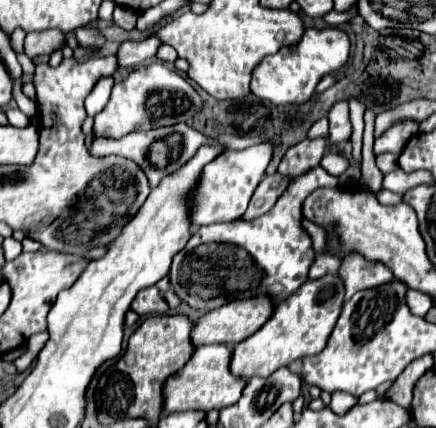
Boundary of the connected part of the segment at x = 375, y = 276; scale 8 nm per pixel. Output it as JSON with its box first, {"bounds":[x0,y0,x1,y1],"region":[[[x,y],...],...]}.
{"bounds":[338,257,394,301],"region":[[[346,257],[346,261],[342,261],[342,265],[340,265],[338,275],[342,277],[342,281],[346,285],[346,301],[358,291],[374,289],[374,287],[386,285],[394,279],[390,269],[386,269],[384,265],[378,265],[378,263],[362,261],[362,257]]]}

